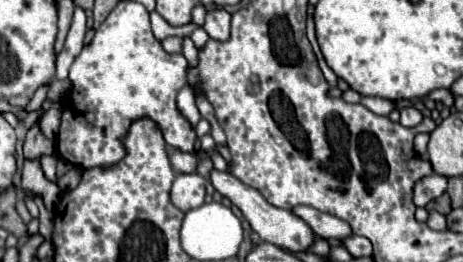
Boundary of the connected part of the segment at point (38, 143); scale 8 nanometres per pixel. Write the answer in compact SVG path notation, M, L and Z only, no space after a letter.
M38 117L38 121L26 133L24 157L36 159L36 157L42 157L42 155L56 155L56 147L54 147L54 141L46 139L44 133L40 131L40 117Z

